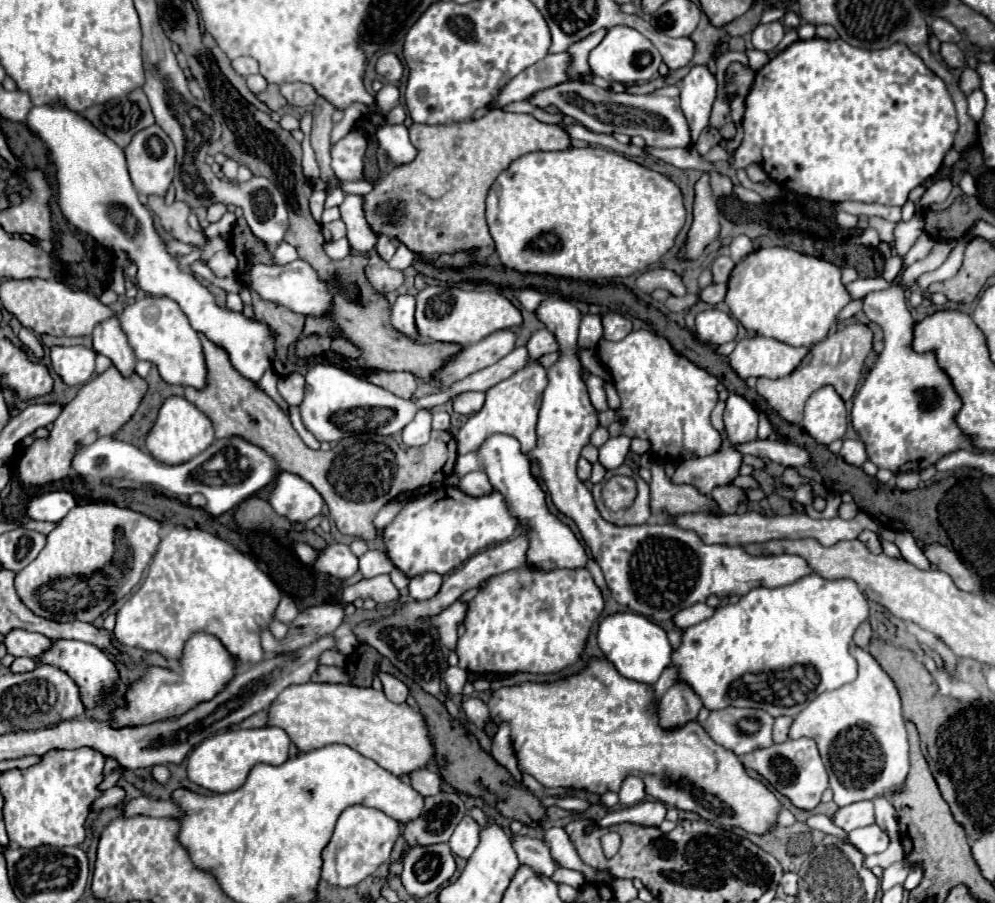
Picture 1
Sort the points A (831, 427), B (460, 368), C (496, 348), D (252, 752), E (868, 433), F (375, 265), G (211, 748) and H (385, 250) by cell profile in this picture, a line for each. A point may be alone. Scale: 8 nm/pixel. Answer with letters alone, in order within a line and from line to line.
A
B C
D G
E
F
H

